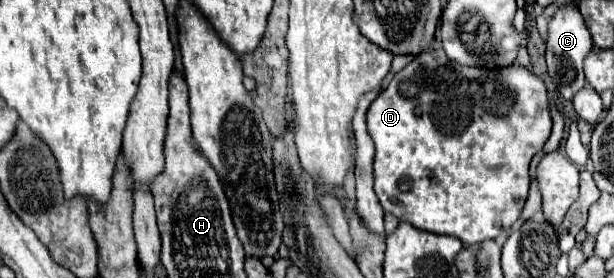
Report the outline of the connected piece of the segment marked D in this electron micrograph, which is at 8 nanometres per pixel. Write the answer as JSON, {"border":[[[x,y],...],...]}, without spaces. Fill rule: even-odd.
{"border":[[[427,49],[421,55],[417,55],[407,67],[403,67],[399,73],[395,73],[393,81],[387,89],[381,91],[381,95],[371,103],[367,111],[367,127],[375,141],[377,153],[375,153],[375,193],[383,205],[385,211],[393,213],[399,221],[407,221],[417,229],[425,229],[431,233],[441,235],[455,235],[467,245],[481,243],[485,239],[495,239],[501,231],[507,231],[513,227],[513,223],[519,219],[519,213],[527,201],[529,193],[529,163],[537,151],[543,149],[551,135],[551,115],[549,115],[549,101],[547,101],[547,89],[543,81],[533,75],[523,65],[511,65],[503,67],[499,71],[487,71],[481,67],[467,67],[459,63],[451,63],[443,49]]]}

